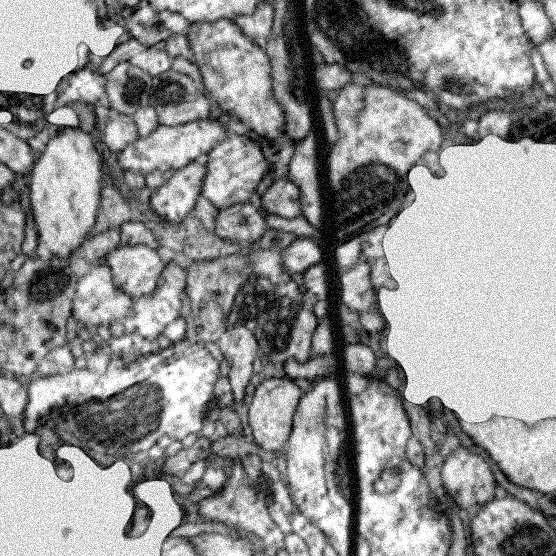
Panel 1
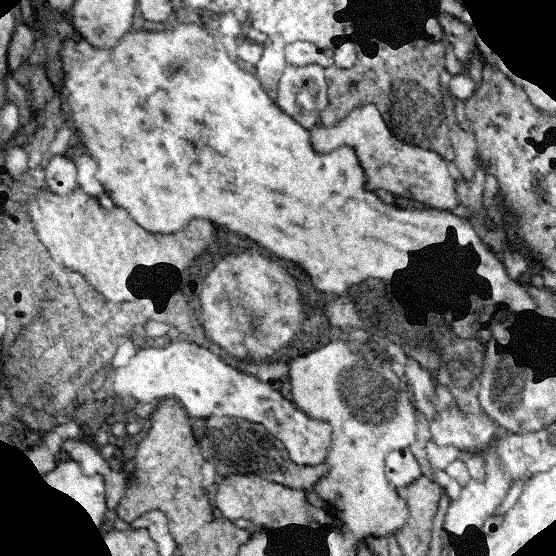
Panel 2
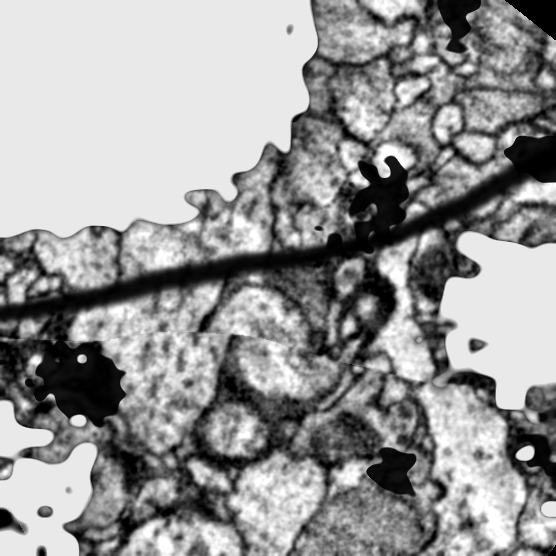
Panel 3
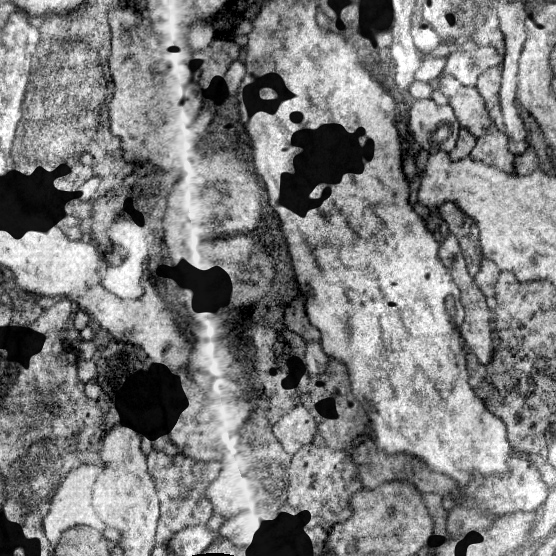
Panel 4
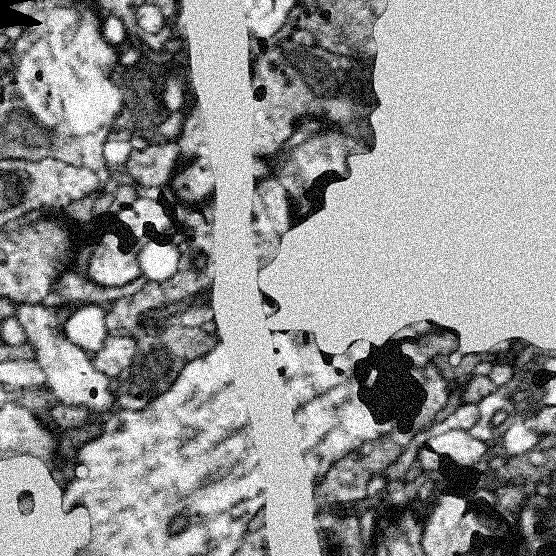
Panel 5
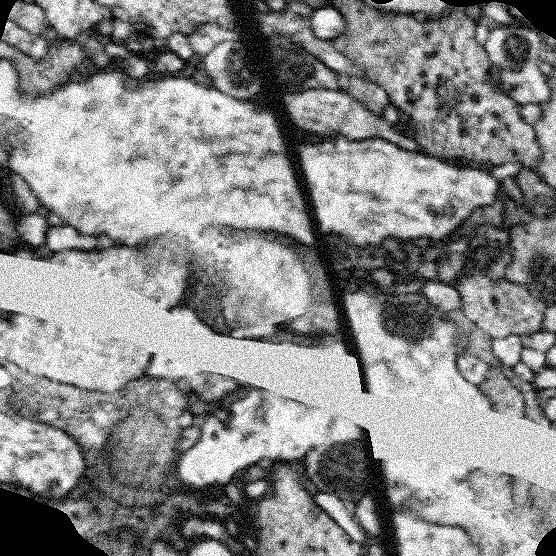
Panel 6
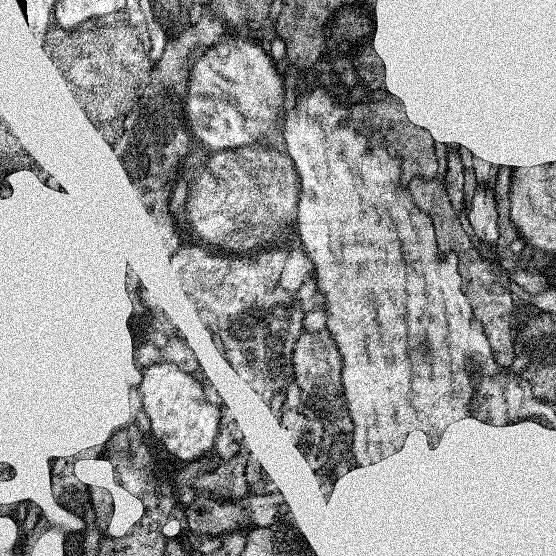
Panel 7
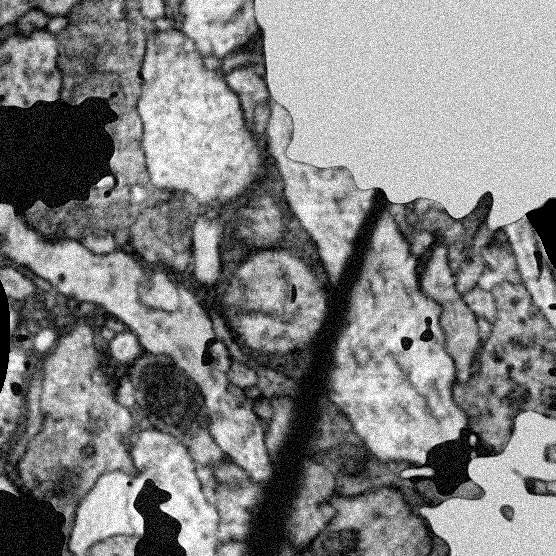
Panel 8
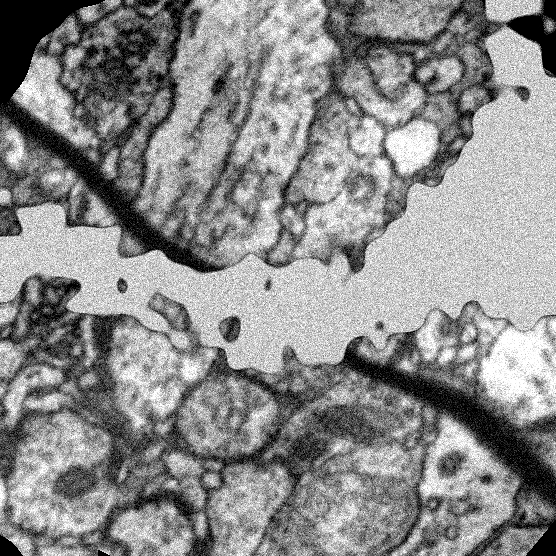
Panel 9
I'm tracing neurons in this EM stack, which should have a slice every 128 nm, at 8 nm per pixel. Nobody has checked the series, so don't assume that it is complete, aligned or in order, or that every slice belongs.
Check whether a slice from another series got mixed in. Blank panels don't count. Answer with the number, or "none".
1

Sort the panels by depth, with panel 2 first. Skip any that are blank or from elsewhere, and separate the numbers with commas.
2, 6, 8, 4, 3, 9, 5, 7

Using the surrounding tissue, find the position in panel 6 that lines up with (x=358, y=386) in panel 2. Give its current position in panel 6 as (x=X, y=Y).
(x=396, y=312)

